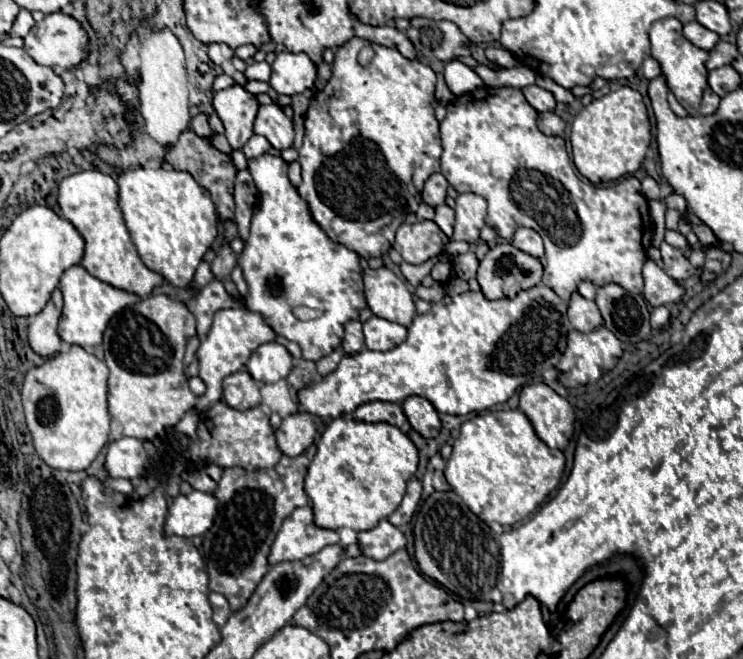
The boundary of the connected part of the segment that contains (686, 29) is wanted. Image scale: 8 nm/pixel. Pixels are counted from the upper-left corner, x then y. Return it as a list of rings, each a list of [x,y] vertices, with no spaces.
[[[698,21],[684,23],[682,35],[684,35],[690,43],[694,43],[696,47],[700,47],[700,49],[704,49],[704,51],[710,51],[710,49],[716,45],[716,41],[720,39],[714,31],[708,31],[708,29],[702,27]]]

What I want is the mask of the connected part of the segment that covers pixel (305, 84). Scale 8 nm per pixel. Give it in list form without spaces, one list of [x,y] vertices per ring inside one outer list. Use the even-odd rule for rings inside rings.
[[[280,51],[272,63],[270,87],[282,95],[296,95],[314,87],[316,65],[306,53]]]

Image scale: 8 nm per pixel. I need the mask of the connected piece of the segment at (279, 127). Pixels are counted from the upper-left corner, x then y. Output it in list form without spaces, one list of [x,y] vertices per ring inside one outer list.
[[[276,103],[270,105],[260,105],[256,121],[254,121],[254,133],[264,135],[272,147],[276,149],[286,149],[294,141],[294,127],[292,121],[284,115],[282,107]]]

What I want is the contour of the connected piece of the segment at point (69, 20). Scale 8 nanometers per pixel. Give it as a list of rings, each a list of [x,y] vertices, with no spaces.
[[[64,13],[46,15],[24,37],[24,49],[38,65],[48,65],[48,67],[58,65],[62,69],[70,69],[70,67],[78,65],[86,57],[86,45],[88,45],[86,31],[80,27],[80,23],[74,17],[64,15]]]

